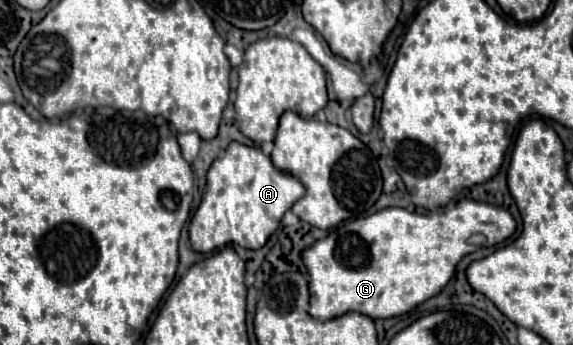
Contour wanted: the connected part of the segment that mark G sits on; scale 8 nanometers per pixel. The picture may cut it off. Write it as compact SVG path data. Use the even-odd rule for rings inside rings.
M472 199L430 215L388 207L366 219L346 221L302 253L310 275L310 315L318 321L330 321L350 311L372 319L400 317L438 295L462 257L480 247L498 245L514 231L516 221L506 209Z

